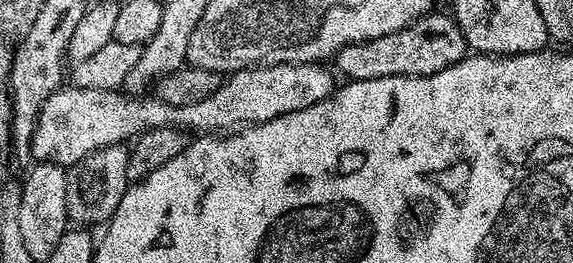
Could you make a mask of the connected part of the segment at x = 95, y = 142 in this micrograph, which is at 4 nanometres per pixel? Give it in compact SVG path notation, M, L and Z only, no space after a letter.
M313 62L311 64L261 64L255 68L243 68L241 72L231 73L227 78L221 79L218 90L214 90L210 98L202 98L202 102L182 106L170 106L155 98L144 100L148 98L141 98L136 94L125 94L120 90L99 92L75 86L61 86L46 98L41 113L38 114L37 126L30 145L30 156L33 156L31 159L36 162L71 166L82 162L82 158L94 154L100 148L135 141L140 133L149 132L155 128L169 127L181 130L197 128L197 133L200 134L220 134L225 130L239 129L241 126L270 122L282 114L290 114L294 110L306 110L306 106L314 106L314 102L322 102L327 96L332 95L338 80L331 67L328 67L329 69L324 67L328 66Z

